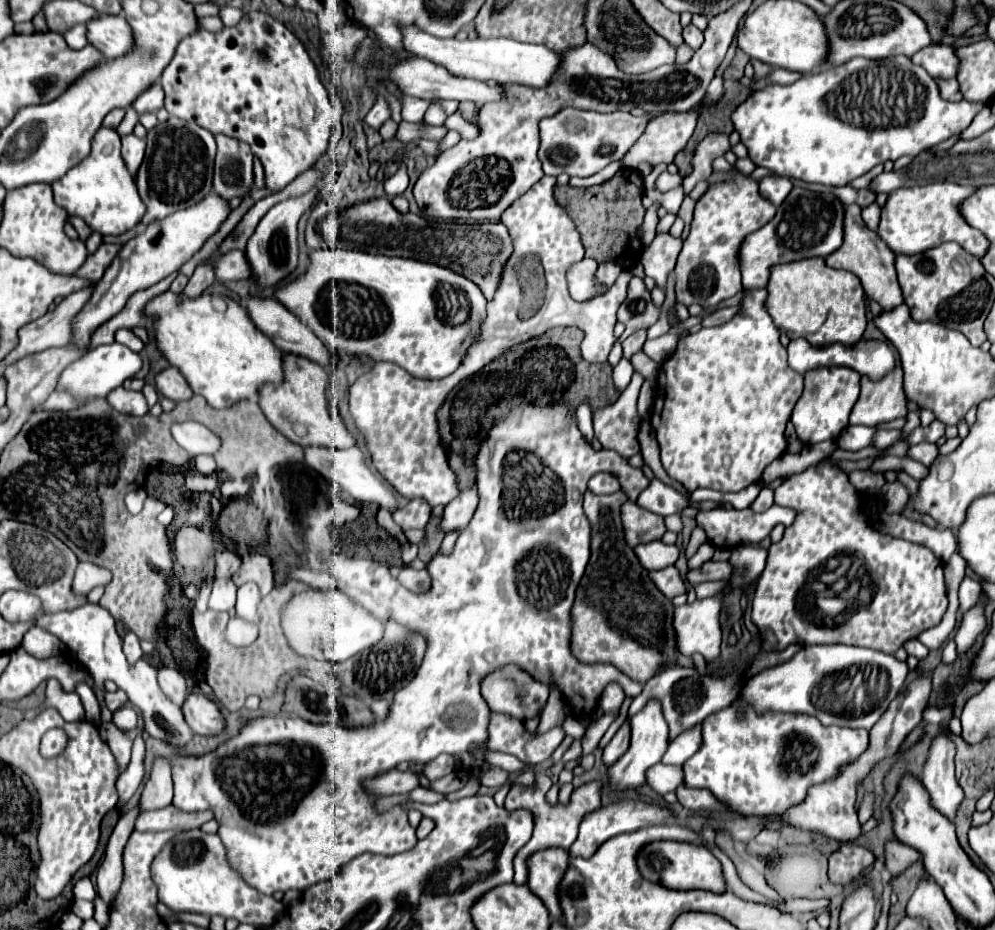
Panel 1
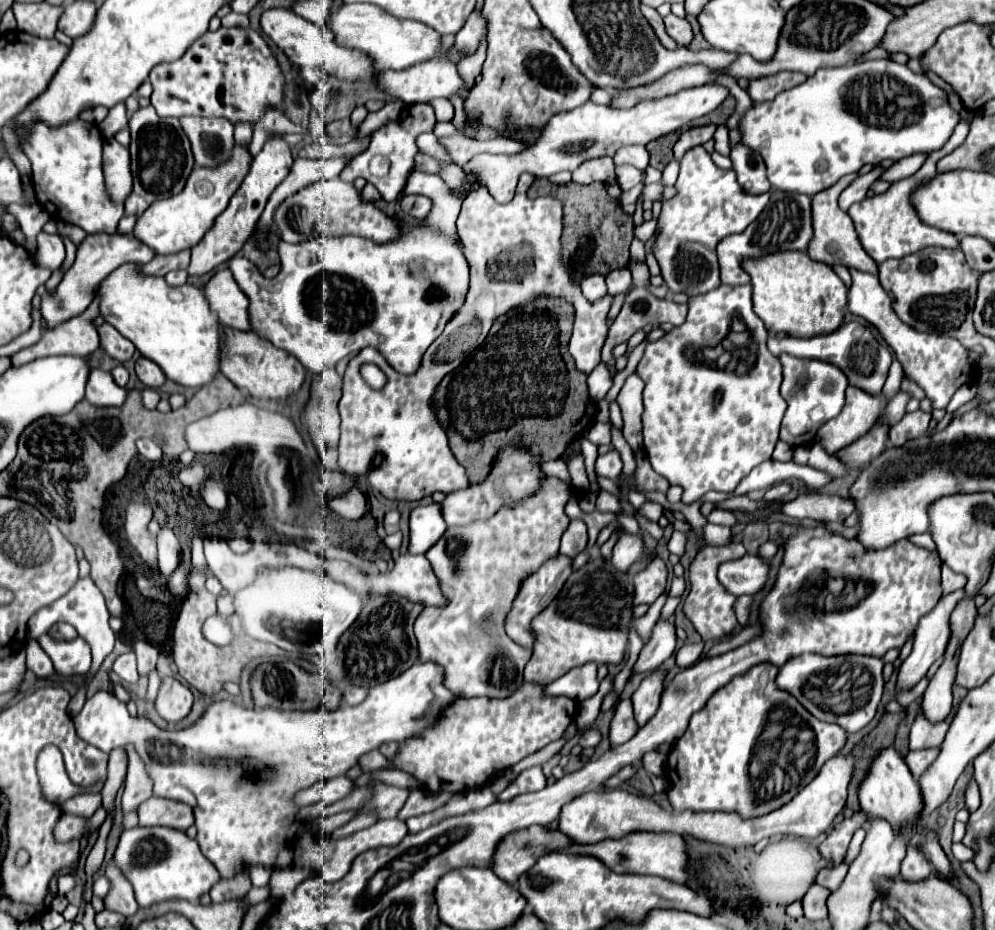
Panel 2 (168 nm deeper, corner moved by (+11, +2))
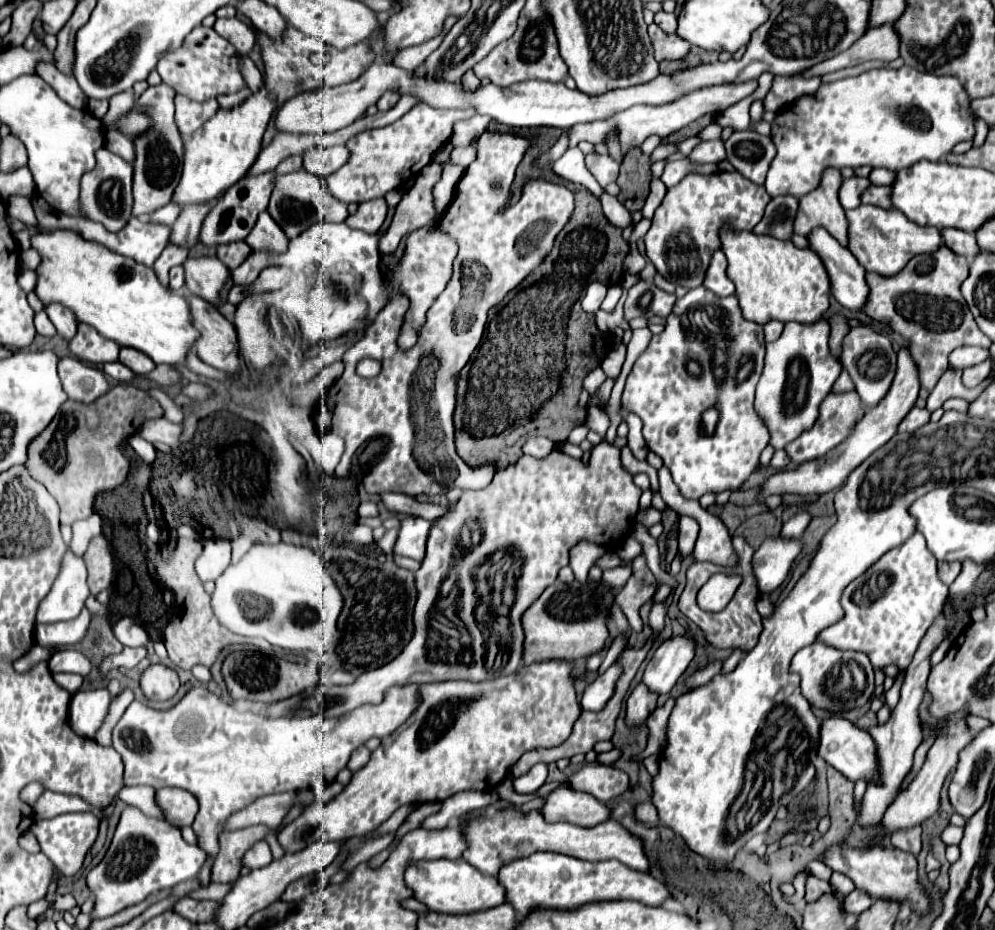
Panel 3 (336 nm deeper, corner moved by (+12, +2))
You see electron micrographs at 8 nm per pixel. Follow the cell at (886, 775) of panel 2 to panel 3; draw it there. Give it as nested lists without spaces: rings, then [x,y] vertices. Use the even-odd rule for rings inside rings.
[[[834,717],[834,719],[826,719],[822,721],[822,729],[820,729],[820,749],[818,749],[820,757],[830,763],[834,769],[838,769],[844,777],[848,777],[850,781],[866,781],[866,783],[874,783],[874,785],[882,785],[882,779],[878,777],[878,757],[876,757],[876,745],[874,739],[870,737],[870,733],[858,729],[856,725],[852,725],[846,719]]]

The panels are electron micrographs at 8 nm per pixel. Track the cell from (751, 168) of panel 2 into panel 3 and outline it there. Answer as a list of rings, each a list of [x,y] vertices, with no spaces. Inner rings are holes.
[[[736,131],[724,145],[726,159],[734,165],[734,169],[754,185],[764,185],[766,171],[776,155],[770,137],[752,131]]]

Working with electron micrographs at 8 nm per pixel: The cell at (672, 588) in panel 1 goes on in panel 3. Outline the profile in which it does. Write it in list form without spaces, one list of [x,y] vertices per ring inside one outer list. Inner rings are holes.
[[[636,557],[630,581],[616,595],[616,603],[620,605],[622,613],[626,615],[634,631],[642,631],[642,619],[638,611],[654,595],[654,591],[656,591],[656,577],[646,567],[644,557]]]

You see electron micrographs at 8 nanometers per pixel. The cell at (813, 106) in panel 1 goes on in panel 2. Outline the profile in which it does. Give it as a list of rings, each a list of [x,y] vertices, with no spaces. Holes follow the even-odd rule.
[[[891,59],[853,63],[847,67],[819,69],[805,83],[783,91],[775,101],[755,103],[741,121],[743,143],[761,153],[767,165],[771,187],[787,193],[815,195],[847,173],[857,173],[863,165],[883,159],[901,159],[913,153],[931,153],[941,149],[959,123],[959,113],[949,107],[949,97],[933,85],[927,75],[913,73],[907,65]]]

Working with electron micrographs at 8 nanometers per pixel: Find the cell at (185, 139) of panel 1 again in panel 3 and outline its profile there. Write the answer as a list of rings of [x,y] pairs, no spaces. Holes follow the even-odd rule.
[[[160,83],[156,87],[148,87],[138,99],[136,109],[146,113],[150,119],[150,127],[144,133],[134,137],[134,217],[146,217],[152,211],[170,203],[174,189],[178,187],[182,175],[182,161],[184,161],[184,145],[180,139],[180,131],[174,123],[174,89]]]

